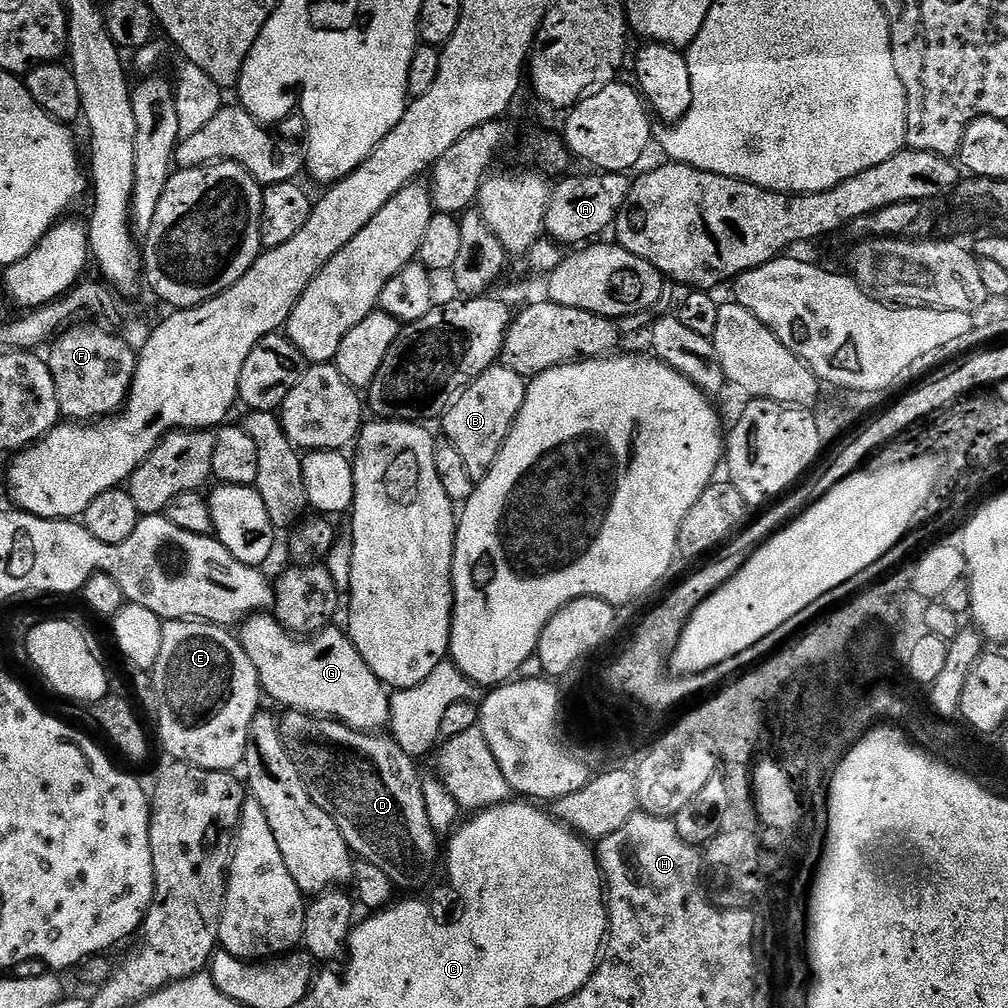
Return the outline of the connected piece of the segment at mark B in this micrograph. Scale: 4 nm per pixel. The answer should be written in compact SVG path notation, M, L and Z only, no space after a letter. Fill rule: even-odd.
M493 366L487 368L474 383L468 385L444 413L443 435L458 450L458 454L462 454L466 470L470 470L477 482L490 470L490 466L496 463L506 438L520 419L520 411L527 398L528 384L525 377L509 368Z

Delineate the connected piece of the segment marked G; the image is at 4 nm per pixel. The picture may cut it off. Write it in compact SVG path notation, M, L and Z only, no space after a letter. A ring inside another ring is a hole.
M267 611L249 616L240 630L239 642L254 670L258 670L263 695L277 700L281 709L339 720L360 732L375 733L389 727L392 718L389 689L366 666L347 631L339 632L336 626L329 626L311 638L299 640Z

